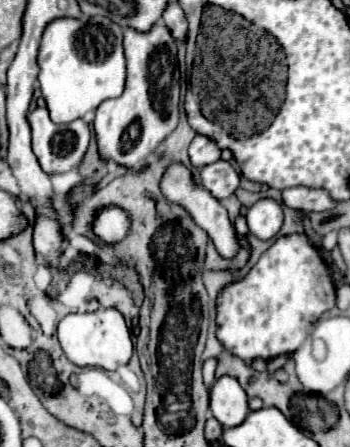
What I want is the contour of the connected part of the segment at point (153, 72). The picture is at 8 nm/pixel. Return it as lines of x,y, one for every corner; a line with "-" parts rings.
157,22
151,32
141,34
125,28
125,58
127,58
127,84
119,98
111,98
99,104
95,110
95,136
101,160
113,160
129,172
141,172
147,168
149,156
159,148
159,144
177,128
179,124
179,64
177,64
177,44
167,32
163,22

